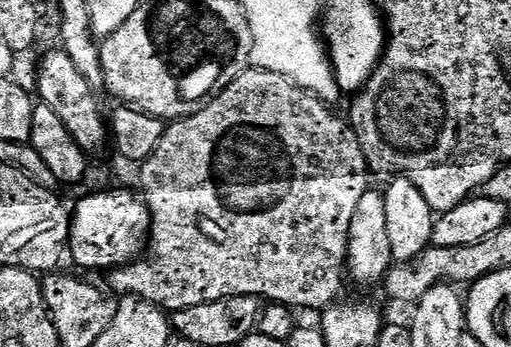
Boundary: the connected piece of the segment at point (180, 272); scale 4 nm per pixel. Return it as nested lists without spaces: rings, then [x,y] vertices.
[[[250,69],[245,73],[239,74],[238,79],[234,83],[234,87],[230,87],[222,96],[219,97],[215,103],[213,101],[207,102],[203,109],[195,110],[195,115],[190,115],[187,119],[182,119],[179,123],[170,123],[166,128],[166,133],[160,145],[154,150],[154,154],[141,164],[140,171],[142,171],[142,187],[144,192],[144,198],[147,207],[150,208],[150,214],[152,216],[152,226],[150,228],[150,238],[148,240],[148,256],[139,258],[133,263],[129,263],[127,267],[115,267],[113,271],[109,272],[108,284],[109,290],[118,297],[133,297],[135,300],[143,303],[151,303],[157,307],[161,307],[163,311],[167,313],[173,313],[176,311],[183,311],[184,309],[192,309],[192,305],[208,305],[212,301],[220,301],[221,299],[227,299],[228,297],[236,297],[237,295],[257,295],[259,299],[263,301],[269,301],[271,304],[282,304],[285,307],[291,309],[297,309],[297,307],[318,307],[317,309],[325,309],[331,305],[339,302],[338,294],[342,291],[342,286],[348,283],[348,260],[350,257],[349,245],[350,245],[350,230],[352,229],[352,219],[356,217],[356,211],[360,205],[362,199],[365,197],[366,192],[371,190],[372,172],[370,169],[370,160],[366,154],[366,151],[362,147],[362,142],[358,139],[357,130],[353,126],[346,127],[346,123],[338,115],[333,115],[331,108],[321,99],[314,95],[310,91],[306,91],[302,87],[298,87],[292,80],[286,76],[281,76],[280,73],[268,72],[259,69]]]

